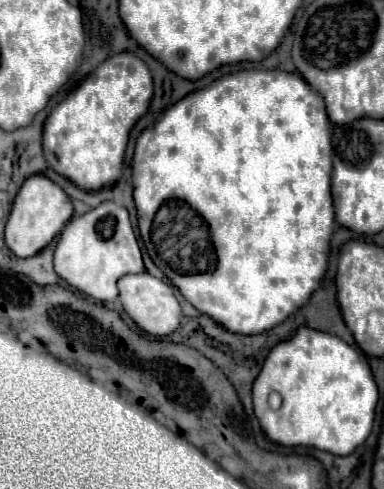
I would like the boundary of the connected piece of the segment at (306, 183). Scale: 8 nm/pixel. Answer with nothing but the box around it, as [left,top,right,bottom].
[132,69,334,334]

